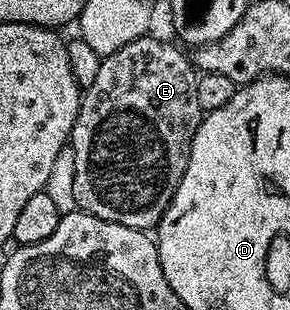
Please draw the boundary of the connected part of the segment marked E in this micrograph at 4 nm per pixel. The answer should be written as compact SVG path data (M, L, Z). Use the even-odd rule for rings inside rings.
M147 34L136 41L128 42L122 49L116 50L111 56L107 56L101 61L93 83L84 89L82 104L78 107L76 122L72 126L68 141L70 148L75 151L76 170L73 193L76 196L77 207L81 211L92 214L101 220L116 222L120 226L143 230L153 229L158 221L162 219L164 210L170 205L170 198L173 196L176 186L188 166L192 138L196 134L196 130L200 126L204 115L200 101L196 98L196 82L198 81L199 73L196 71L191 57L187 53L185 56L181 52L183 49L181 47L178 48L173 48L172 45L165 44L162 40L157 40L154 34Z

